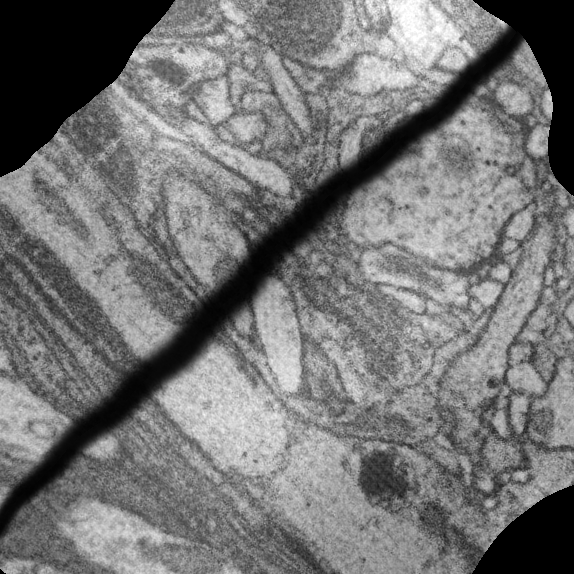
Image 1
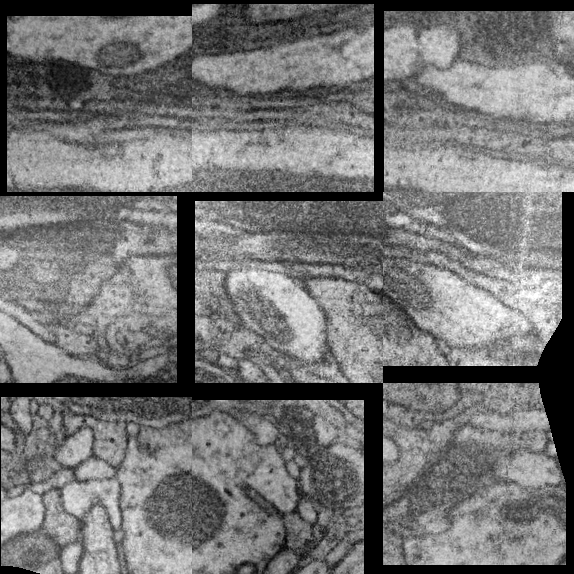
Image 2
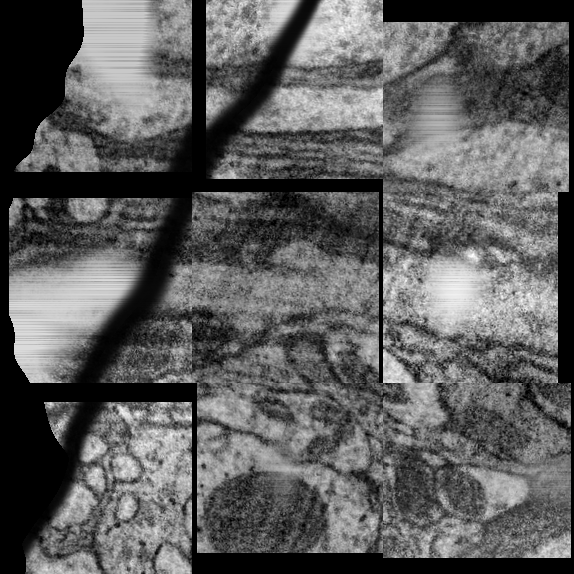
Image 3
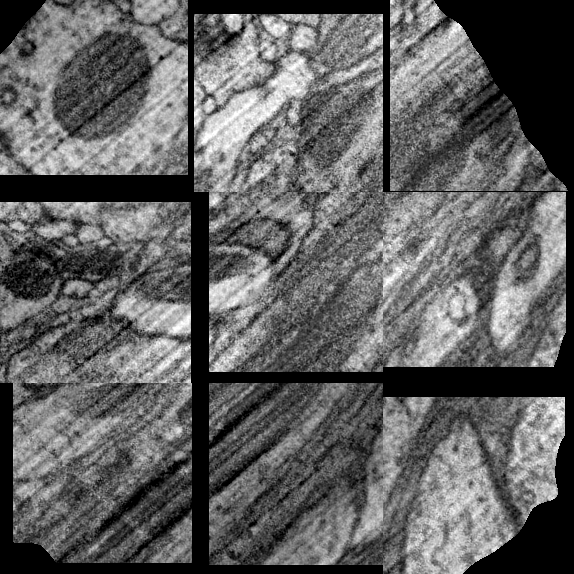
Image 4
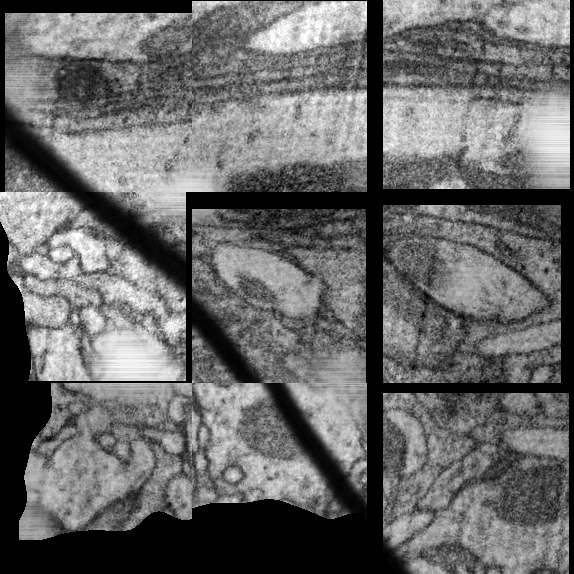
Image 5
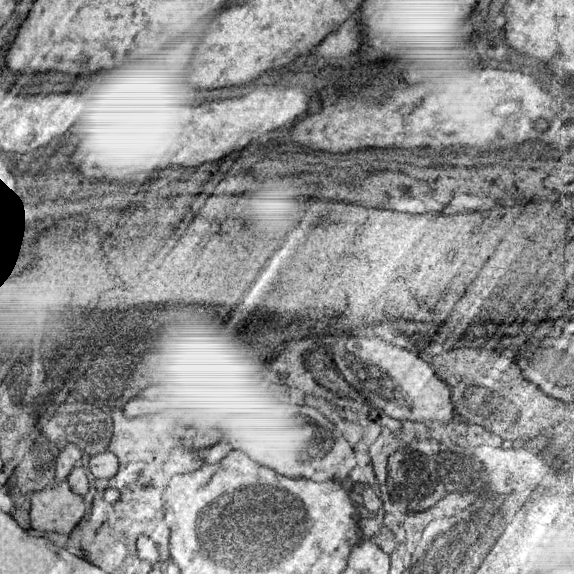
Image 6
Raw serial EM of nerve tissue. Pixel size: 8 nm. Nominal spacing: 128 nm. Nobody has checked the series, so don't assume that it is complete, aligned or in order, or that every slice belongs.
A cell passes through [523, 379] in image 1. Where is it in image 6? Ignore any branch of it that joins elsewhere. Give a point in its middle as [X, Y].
[79, 483]

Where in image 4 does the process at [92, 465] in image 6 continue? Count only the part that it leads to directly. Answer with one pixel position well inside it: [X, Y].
[267, 52]

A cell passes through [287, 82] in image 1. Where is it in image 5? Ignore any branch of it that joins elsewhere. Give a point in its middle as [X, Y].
[564, 444]

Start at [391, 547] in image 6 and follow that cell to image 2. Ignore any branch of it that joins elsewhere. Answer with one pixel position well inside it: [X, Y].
[298, 533]

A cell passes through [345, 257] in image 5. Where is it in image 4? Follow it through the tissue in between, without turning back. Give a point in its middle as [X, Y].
[102, 356]

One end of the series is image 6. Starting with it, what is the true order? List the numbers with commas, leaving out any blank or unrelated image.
6, 3, 4, 2, 5, 1

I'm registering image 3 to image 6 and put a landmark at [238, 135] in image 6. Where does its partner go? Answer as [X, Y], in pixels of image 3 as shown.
[294, 131]

